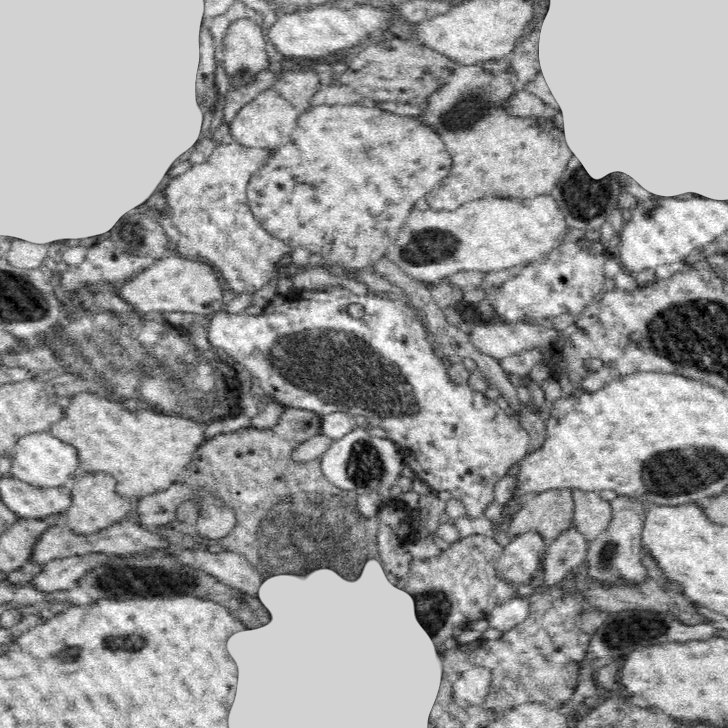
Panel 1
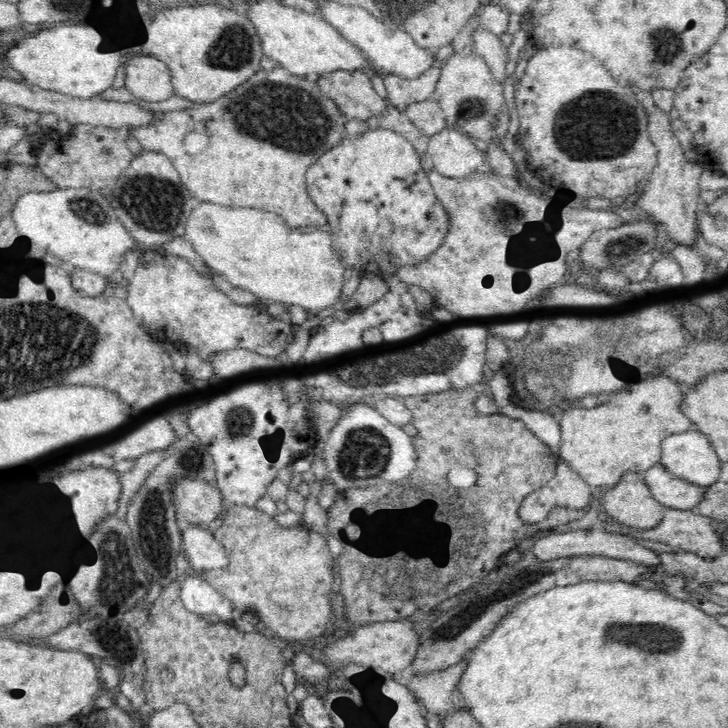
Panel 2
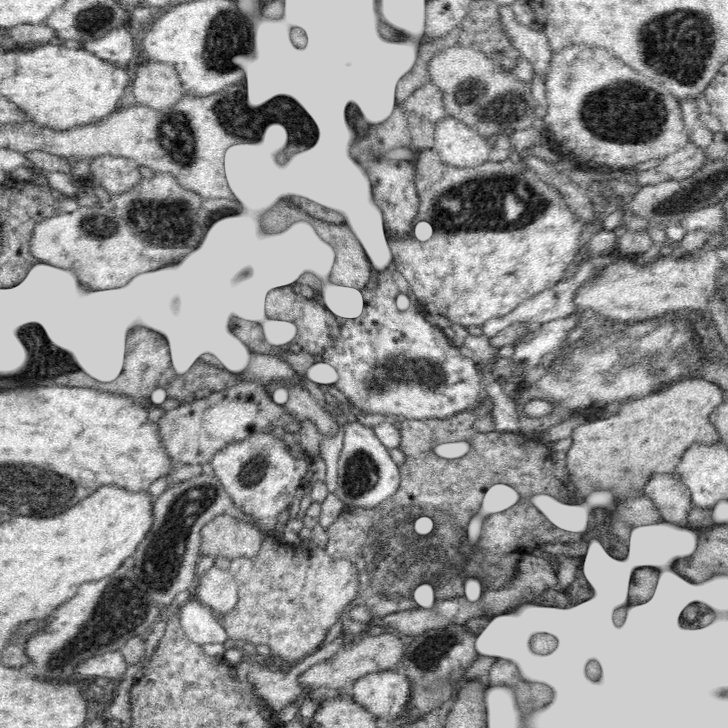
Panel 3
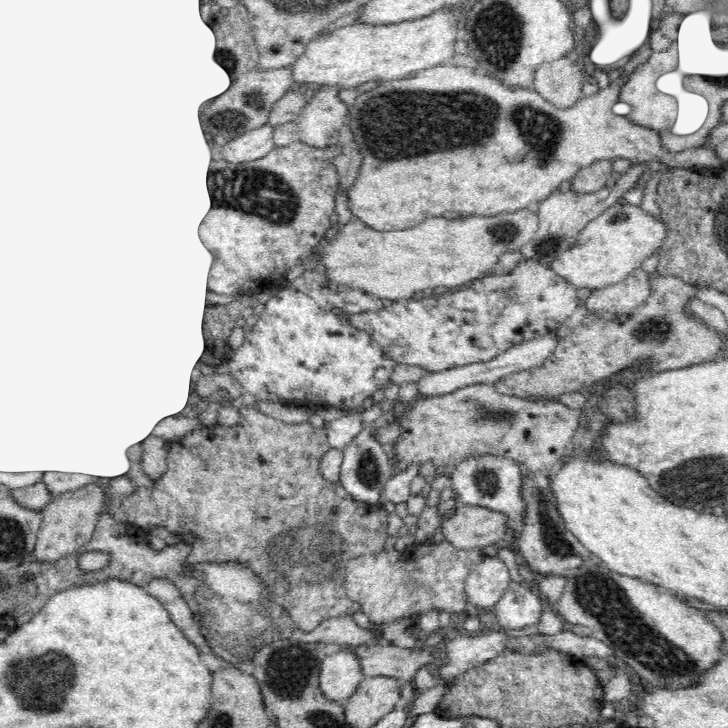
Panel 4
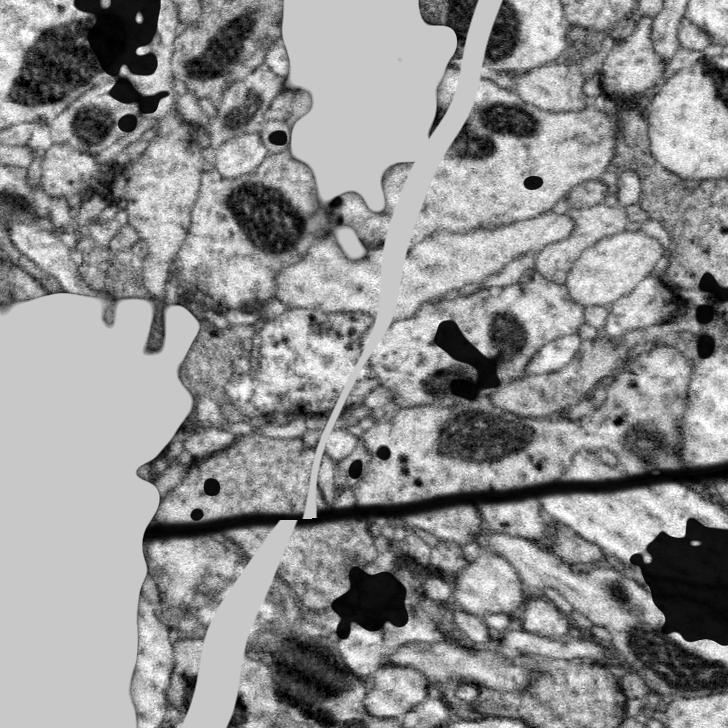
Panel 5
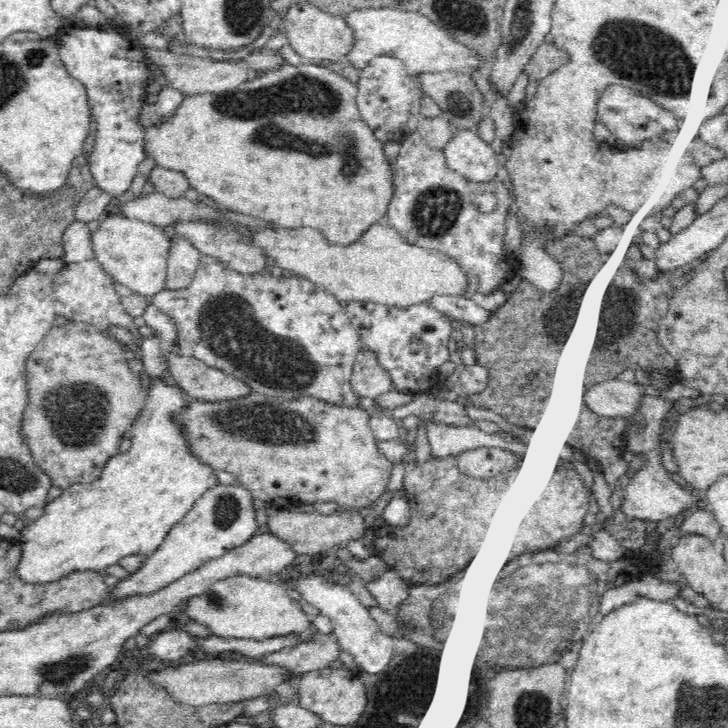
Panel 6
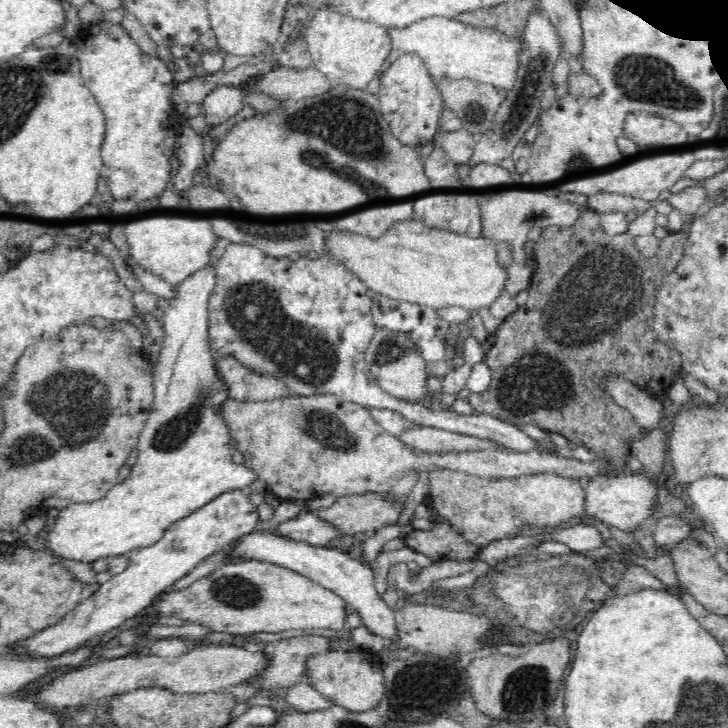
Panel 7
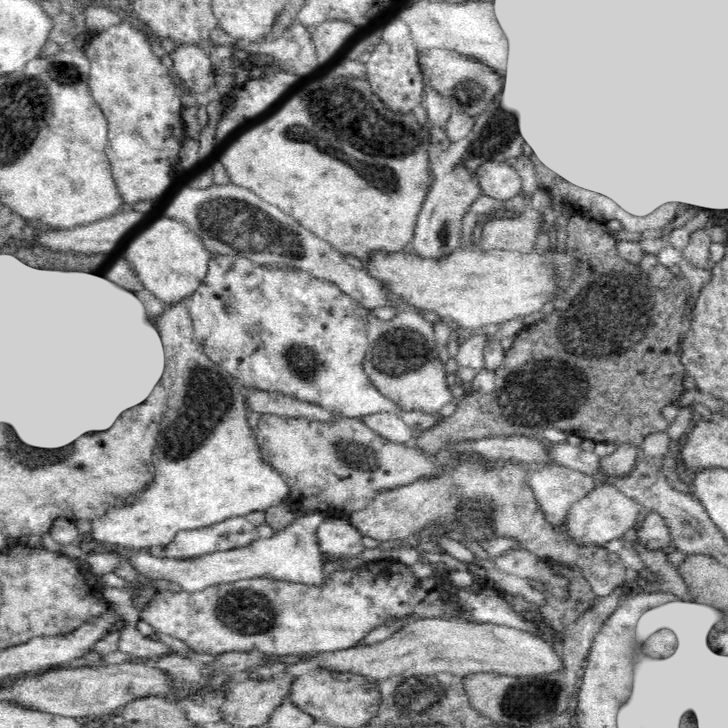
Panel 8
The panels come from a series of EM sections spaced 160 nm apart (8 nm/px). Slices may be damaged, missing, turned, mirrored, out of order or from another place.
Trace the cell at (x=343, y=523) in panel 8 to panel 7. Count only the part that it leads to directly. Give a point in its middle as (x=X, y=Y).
(x=307, y=529)

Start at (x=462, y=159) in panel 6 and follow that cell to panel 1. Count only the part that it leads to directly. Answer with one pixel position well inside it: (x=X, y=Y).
(x=265, y=122)

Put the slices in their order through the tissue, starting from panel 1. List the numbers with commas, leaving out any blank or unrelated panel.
1, 2, 3, 4, 5, 6, 7, 8

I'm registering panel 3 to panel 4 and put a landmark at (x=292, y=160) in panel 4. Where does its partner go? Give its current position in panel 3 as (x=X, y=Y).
(x=419, y=169)

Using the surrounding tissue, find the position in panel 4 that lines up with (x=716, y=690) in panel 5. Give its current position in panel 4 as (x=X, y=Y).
(x=694, y=690)

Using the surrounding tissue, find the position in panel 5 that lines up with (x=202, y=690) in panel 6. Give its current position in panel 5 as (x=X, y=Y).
(x=532, y=684)

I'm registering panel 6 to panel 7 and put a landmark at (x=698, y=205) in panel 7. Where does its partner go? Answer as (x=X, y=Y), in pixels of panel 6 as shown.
(x=707, y=232)

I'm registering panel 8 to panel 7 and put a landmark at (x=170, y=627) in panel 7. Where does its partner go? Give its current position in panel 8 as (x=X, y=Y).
(x=174, y=637)

